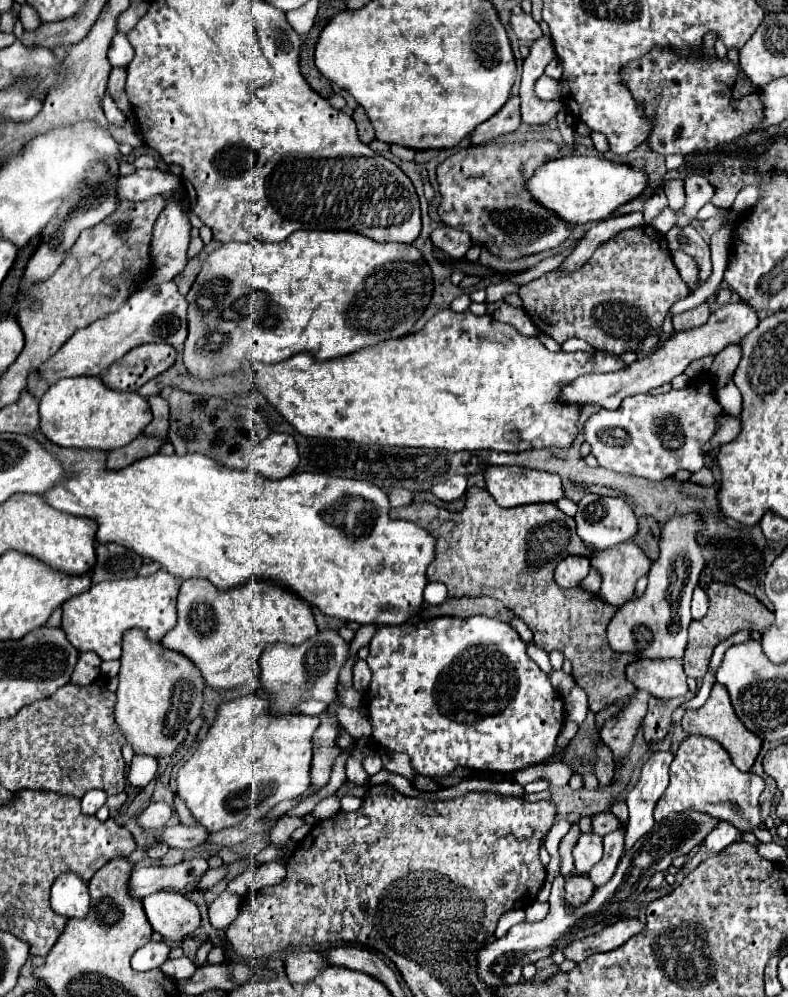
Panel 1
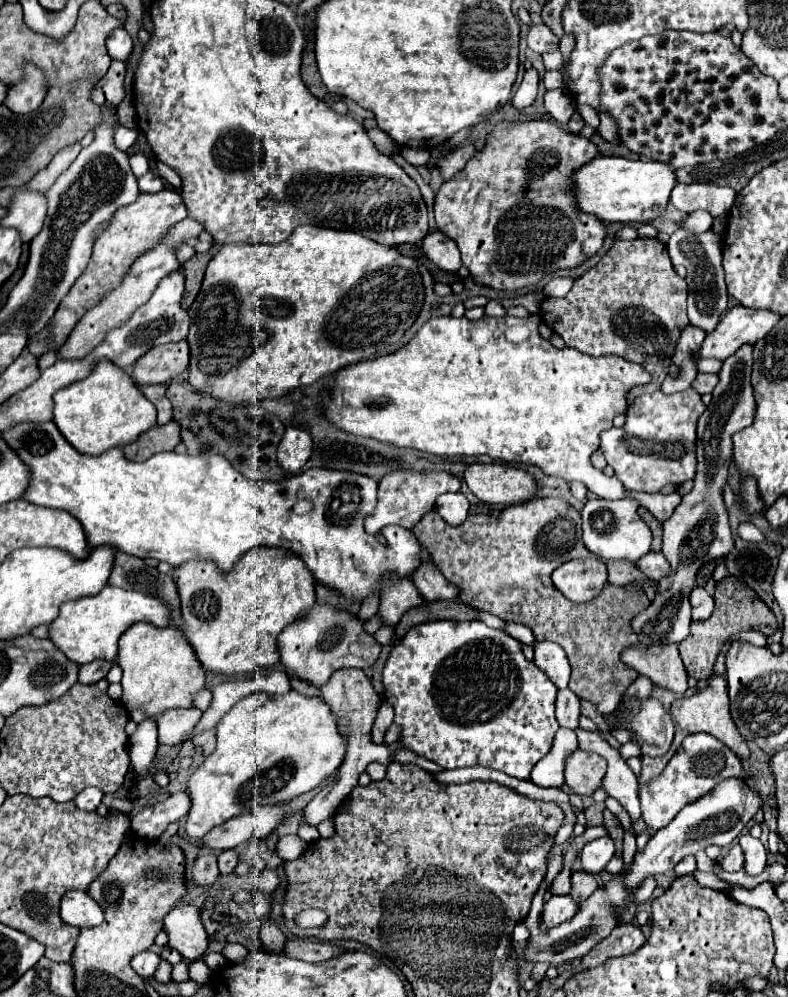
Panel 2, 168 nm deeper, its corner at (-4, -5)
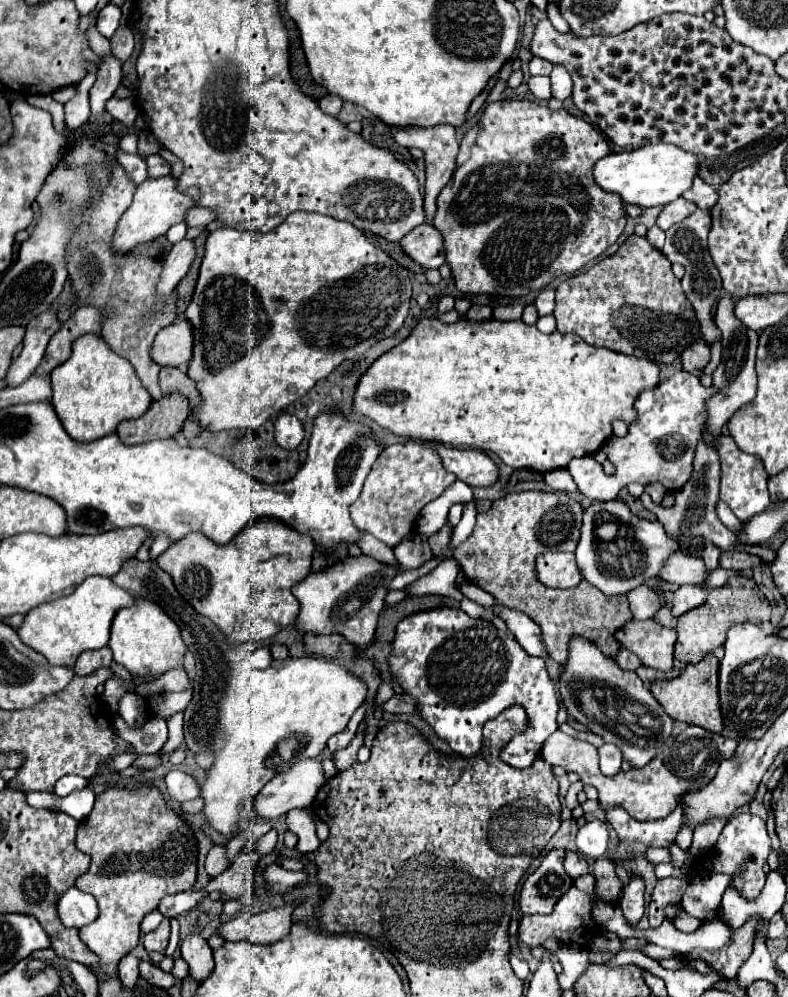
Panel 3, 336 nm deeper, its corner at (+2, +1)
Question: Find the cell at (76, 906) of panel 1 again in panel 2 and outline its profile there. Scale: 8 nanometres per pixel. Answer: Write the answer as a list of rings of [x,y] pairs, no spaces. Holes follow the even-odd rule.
[[[69,891],[61,899],[61,919],[75,927],[95,927],[103,921],[103,909],[85,891]]]

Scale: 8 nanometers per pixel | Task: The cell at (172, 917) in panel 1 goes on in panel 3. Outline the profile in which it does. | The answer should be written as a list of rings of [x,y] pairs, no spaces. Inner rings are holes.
[[[189,933],[189,937],[181,941],[179,949],[181,949],[181,957],[189,965],[191,977],[197,981],[207,979],[209,973],[213,971],[213,955],[207,941],[197,933]]]

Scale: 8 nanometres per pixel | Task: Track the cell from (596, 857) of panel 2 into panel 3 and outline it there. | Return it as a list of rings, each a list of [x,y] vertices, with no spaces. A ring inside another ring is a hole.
[[[591,821],[585,827],[579,829],[577,833],[577,851],[585,857],[599,859],[599,855],[607,853],[607,843],[609,843],[609,831],[605,821]]]

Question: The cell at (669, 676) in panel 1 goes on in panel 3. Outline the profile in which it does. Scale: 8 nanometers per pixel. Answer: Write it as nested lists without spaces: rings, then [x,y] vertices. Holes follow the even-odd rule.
[[[631,621],[615,633],[621,647],[635,653],[645,667],[669,673],[673,669],[673,645],[677,631],[659,627],[655,621]]]

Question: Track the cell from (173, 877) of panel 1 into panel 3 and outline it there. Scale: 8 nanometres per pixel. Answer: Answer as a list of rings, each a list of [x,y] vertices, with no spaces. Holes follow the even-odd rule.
[[[213,845],[211,851],[207,853],[205,859],[205,871],[209,877],[217,877],[227,869],[227,859],[225,859],[225,847],[223,845]]]

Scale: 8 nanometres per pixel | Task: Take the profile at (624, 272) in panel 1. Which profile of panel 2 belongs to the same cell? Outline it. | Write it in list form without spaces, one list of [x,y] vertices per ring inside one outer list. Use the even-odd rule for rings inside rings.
[[[633,239],[617,241],[611,251],[583,277],[579,277],[571,291],[563,299],[547,297],[541,305],[541,319],[559,333],[567,347],[579,349],[587,355],[619,355],[629,361],[663,363],[671,359],[681,337],[681,331],[689,327],[687,319],[687,283],[679,277],[671,265],[667,249],[657,239]]]

